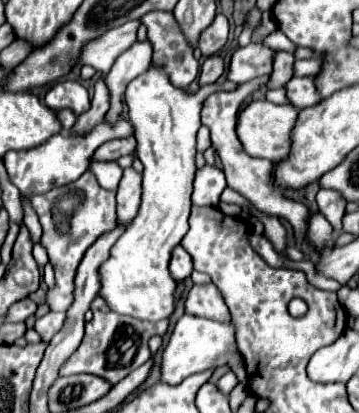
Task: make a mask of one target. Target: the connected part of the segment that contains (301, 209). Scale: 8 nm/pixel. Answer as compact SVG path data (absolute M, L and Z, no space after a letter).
M262 75L262 77L256 77L248 83L242 83L236 91L218 91L218 93L212 93L206 101L204 101L204 107L202 107L202 125L206 125L210 129L210 137L212 137L212 147L216 147L222 163L224 163L224 173L226 173L226 181L228 181L228 187L232 187L234 191L238 191L240 195L244 195L260 213L264 215L270 215L270 217L282 217L286 219L292 229L294 229L294 235L296 235L296 243L298 247L304 251L304 255L314 263L318 265L318 261L322 261L322 253L308 241L308 227L310 227L310 211L304 203L298 203L294 199L288 199L284 195L284 191L278 187L276 179L274 179L274 165L272 161L266 161L266 159L256 159L256 157L250 157L244 149L242 149L242 143L236 135L236 113L238 113L238 107L242 105L242 101L252 95L254 91L258 91L260 87L266 87L266 83L270 81L270 75Z

